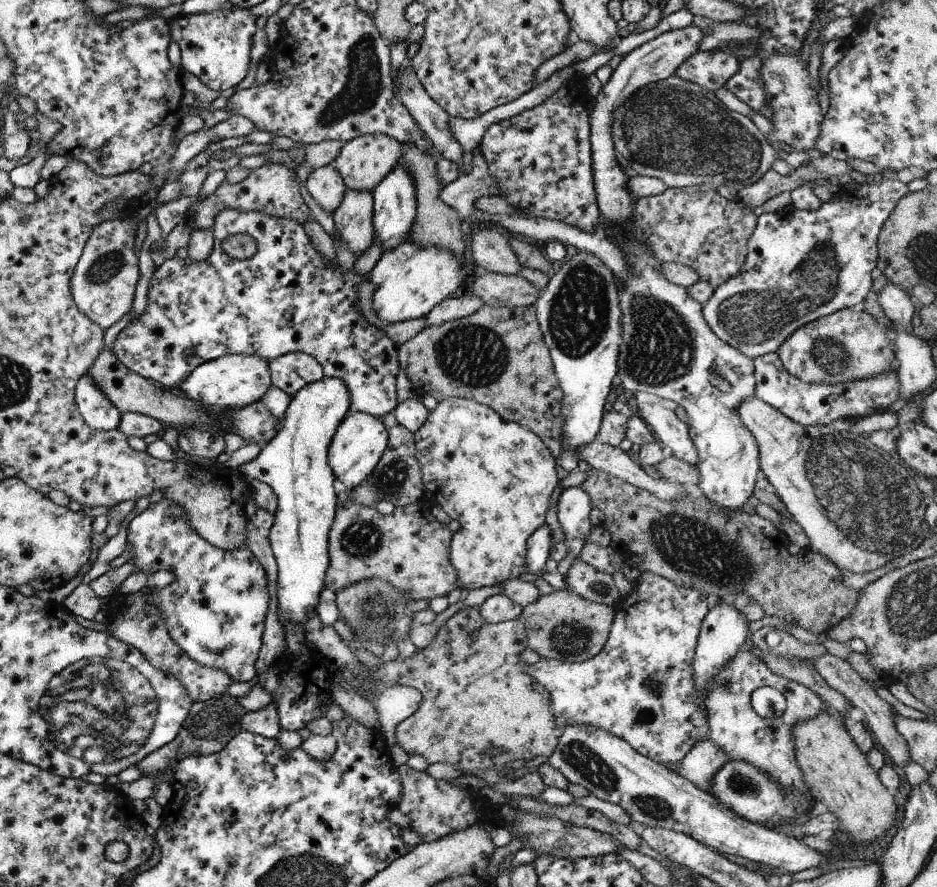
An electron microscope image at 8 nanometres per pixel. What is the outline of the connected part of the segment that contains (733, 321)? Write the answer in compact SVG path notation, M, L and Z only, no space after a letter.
M883 178L881 182L874 184L860 185L857 190L853 190L847 198L821 203L819 208L815 211L807 212L806 210L798 210L791 208L790 210L781 210L773 213L762 213L756 218L755 226L747 238L746 242L746 257L743 264L739 267L739 272L730 276L725 282L719 283L712 289L711 296L705 304L702 305L702 315L707 326L717 338L732 346L735 350L739 350L747 358L753 360L754 358L766 355L767 353L775 353L786 340L789 335L792 335L800 326L813 322L818 318L830 315L839 309L851 309L860 307L871 284L871 270L876 267L876 242L878 232L883 226L886 218L892 213L893 207L897 201L907 194L907 184L896 180L888 180Z

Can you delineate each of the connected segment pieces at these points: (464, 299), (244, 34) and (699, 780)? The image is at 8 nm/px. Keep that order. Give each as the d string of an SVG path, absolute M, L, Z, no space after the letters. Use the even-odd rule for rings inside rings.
M473 294L444 298L436 304L425 316L425 326L438 325L461 317L466 317L481 308L484 302Z
M232 8L207 14L180 14L169 20L171 40L177 42L180 50L179 67L215 92L237 86L245 78L249 66L251 36L256 30L257 17L250 10Z
M708 737L696 742L689 752L677 763L680 774L693 786L708 792L712 774L728 761L728 756Z

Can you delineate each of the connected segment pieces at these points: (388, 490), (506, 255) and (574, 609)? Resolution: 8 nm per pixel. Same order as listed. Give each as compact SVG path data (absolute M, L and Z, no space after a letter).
M392 411L384 414L381 420L388 434L387 446L371 474L357 486L347 490L348 499L361 506L373 508L381 500L385 500L387 503L390 502L394 508L420 504L425 488L420 477L419 463L415 458L413 433L395 420Z
M497 228L479 230L470 242L470 264L500 275L518 275L521 269L509 246L507 235Z
M565 588L539 596L534 603L524 606L519 616L524 624L527 648L544 659L580 663L593 658L604 647L613 622L614 609L589 602Z

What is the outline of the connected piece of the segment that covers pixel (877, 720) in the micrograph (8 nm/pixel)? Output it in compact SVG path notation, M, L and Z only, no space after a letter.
M825 653L811 662L814 664L818 675L833 690L842 694L852 706L861 708L863 714L865 714L863 723L870 730L874 742L877 742L877 744L885 750L885 754L891 758L891 762L893 762L895 766L903 768L910 761L910 754L905 740L900 737L900 734L894 729L894 725L892 724L892 706L879 698L874 688L870 687L869 683L861 679L859 675L853 671L853 668L851 668L847 661Z

